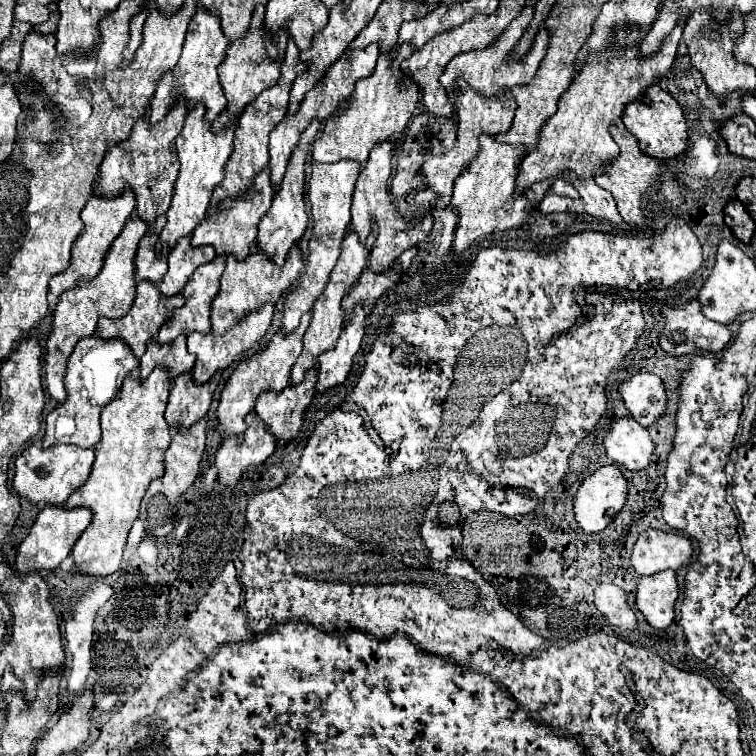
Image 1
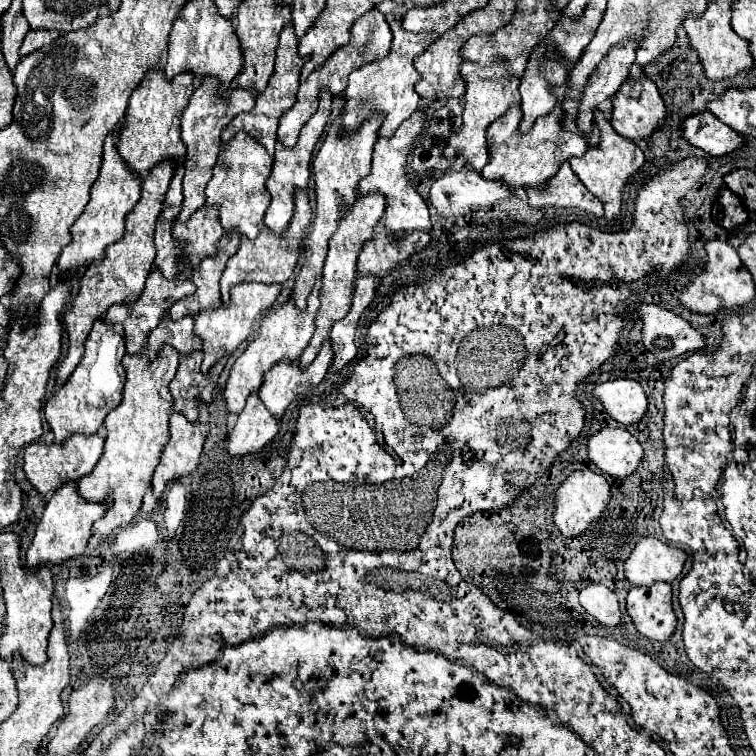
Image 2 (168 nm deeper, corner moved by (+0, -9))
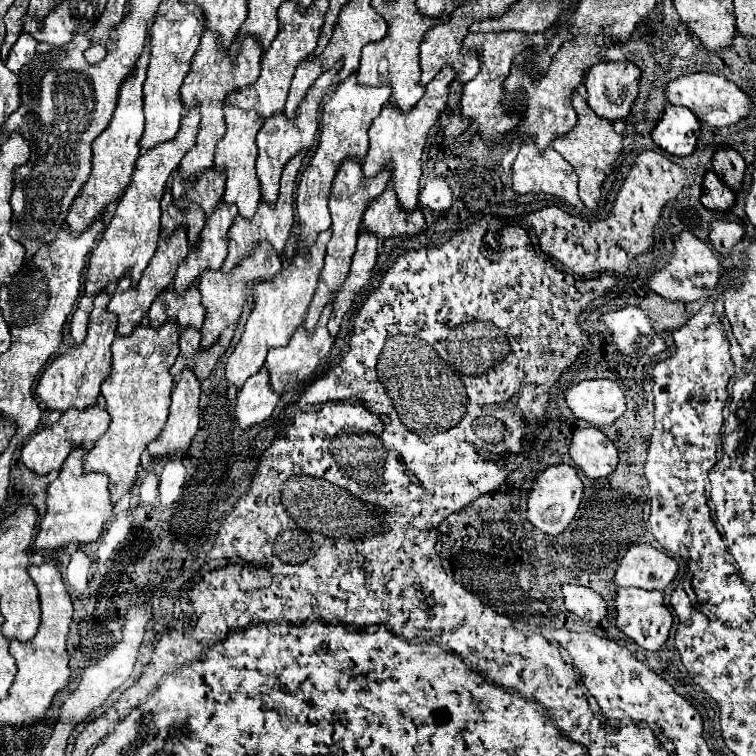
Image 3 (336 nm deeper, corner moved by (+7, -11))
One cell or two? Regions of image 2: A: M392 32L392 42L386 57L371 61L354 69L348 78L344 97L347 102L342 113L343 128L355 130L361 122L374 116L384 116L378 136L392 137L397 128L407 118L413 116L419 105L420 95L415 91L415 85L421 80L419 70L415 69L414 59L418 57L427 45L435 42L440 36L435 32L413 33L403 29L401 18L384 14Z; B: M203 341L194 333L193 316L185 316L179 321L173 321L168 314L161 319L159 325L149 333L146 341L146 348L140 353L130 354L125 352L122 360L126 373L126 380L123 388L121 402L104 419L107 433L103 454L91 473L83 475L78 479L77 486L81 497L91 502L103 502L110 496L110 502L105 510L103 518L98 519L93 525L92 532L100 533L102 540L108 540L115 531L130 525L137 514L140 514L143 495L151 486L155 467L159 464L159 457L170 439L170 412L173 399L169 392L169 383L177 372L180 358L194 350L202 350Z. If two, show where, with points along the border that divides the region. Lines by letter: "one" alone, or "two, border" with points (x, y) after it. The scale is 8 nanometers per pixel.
A: one
B: two, border (145, 349), (146, 353), (152, 358), (168, 343), (182, 355)

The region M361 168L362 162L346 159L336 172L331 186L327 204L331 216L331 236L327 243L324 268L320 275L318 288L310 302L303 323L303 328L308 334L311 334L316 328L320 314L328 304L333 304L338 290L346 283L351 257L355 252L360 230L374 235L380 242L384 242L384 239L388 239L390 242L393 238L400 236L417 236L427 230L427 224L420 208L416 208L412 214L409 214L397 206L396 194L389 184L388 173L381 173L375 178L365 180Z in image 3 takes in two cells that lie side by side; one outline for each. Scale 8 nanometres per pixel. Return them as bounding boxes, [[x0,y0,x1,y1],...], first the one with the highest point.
[[303,159,390,334],[361,185,427,242]]

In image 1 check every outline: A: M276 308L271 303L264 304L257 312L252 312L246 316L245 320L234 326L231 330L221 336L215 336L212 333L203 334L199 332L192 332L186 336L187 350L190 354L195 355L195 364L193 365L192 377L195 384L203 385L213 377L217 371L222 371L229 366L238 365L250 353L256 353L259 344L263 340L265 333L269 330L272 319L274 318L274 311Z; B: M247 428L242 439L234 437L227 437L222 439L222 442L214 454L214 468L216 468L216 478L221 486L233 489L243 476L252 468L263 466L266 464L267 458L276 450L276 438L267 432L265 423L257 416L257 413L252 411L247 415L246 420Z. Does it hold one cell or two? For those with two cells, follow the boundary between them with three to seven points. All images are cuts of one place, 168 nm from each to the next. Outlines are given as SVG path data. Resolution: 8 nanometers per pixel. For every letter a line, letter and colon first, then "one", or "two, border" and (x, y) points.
A: one
B: one

